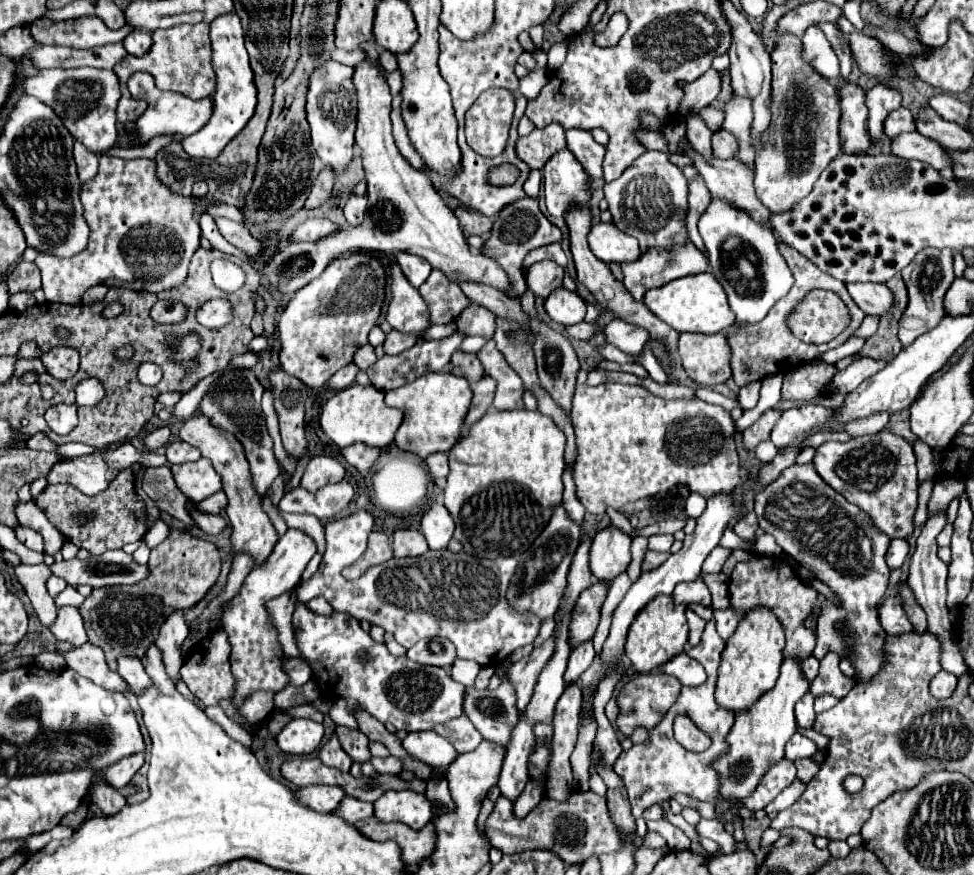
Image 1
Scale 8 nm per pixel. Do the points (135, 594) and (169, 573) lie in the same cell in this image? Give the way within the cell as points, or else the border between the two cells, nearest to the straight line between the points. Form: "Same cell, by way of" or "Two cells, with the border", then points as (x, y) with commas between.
Same cell, by way of (153, 588)

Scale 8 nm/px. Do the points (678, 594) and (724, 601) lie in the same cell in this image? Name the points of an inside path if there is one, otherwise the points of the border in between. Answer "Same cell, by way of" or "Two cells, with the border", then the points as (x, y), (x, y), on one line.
Two cells, with the border (700, 576), (705, 581), (706, 585), (708, 586), (708, 589), (710, 590), (712, 596), (712, 606)

